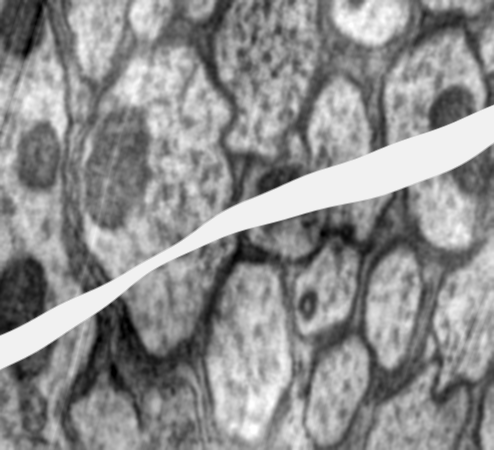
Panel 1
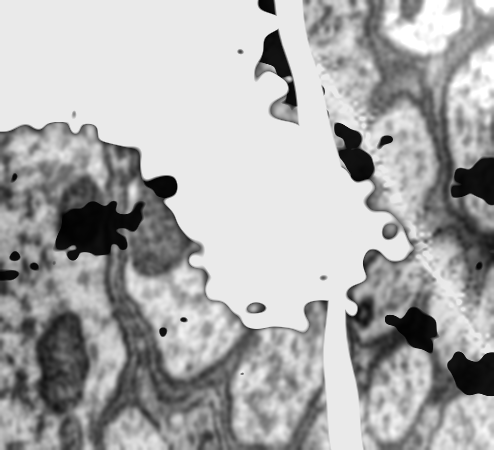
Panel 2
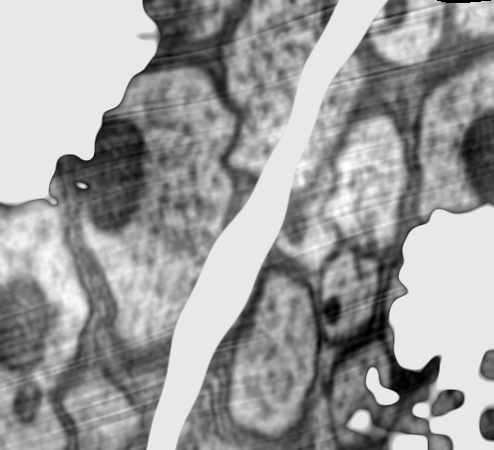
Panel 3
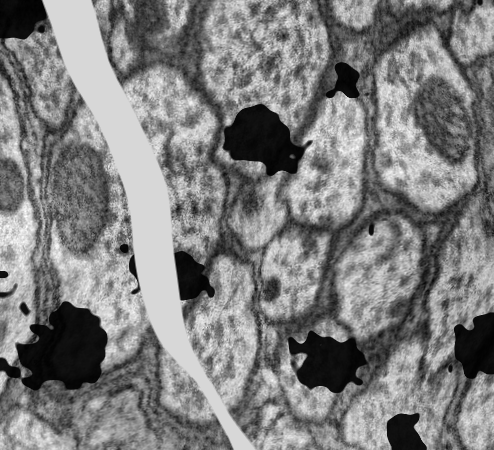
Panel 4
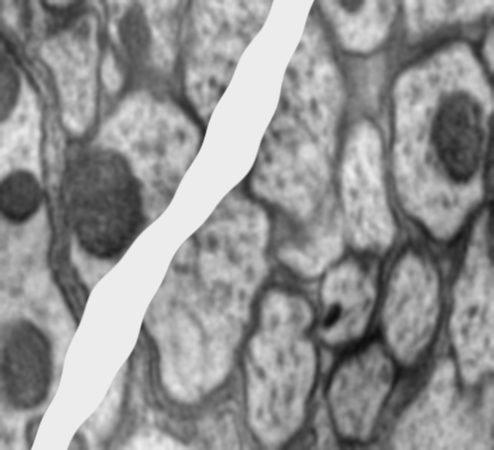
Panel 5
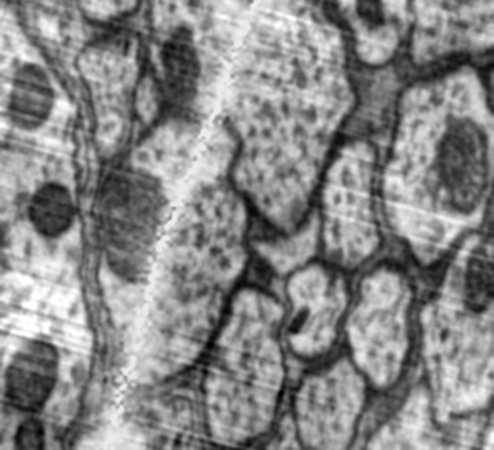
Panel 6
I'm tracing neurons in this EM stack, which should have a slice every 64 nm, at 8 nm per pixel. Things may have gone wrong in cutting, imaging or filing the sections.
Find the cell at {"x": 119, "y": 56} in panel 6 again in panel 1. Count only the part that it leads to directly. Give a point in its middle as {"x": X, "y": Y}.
{"x": 95, "y": 1}

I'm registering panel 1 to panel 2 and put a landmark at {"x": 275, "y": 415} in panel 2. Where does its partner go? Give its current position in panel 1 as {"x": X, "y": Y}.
{"x": 252, "y": 411}

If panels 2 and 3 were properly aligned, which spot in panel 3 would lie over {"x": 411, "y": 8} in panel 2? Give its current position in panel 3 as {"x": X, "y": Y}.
{"x": 395, "y": 19}

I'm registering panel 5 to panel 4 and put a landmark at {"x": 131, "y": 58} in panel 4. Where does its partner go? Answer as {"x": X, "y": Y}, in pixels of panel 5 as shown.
{"x": 119, "y": 77}

